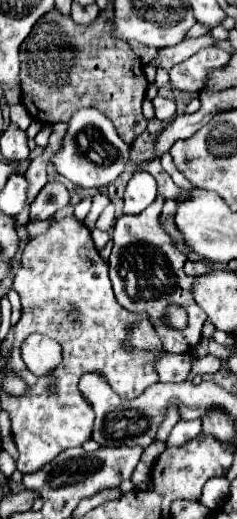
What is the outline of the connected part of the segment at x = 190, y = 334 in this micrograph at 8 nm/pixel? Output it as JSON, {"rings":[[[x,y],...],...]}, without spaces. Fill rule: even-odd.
{"rings":[[[158,195],[156,201],[144,209],[140,215],[122,215],[112,233],[112,255],[110,255],[110,281],[114,287],[114,295],[118,303],[132,311],[132,313],[148,313],[156,335],[162,341],[162,347],[166,351],[194,351],[196,345],[202,339],[202,325],[206,321],[204,311],[192,303],[192,277],[184,273],[186,255],[180,253],[172,239],[164,233],[164,229],[158,223],[160,211],[162,211],[164,199]],[[168,303],[180,303],[188,311],[188,327],[184,331],[170,331],[162,327],[160,317]]]}

